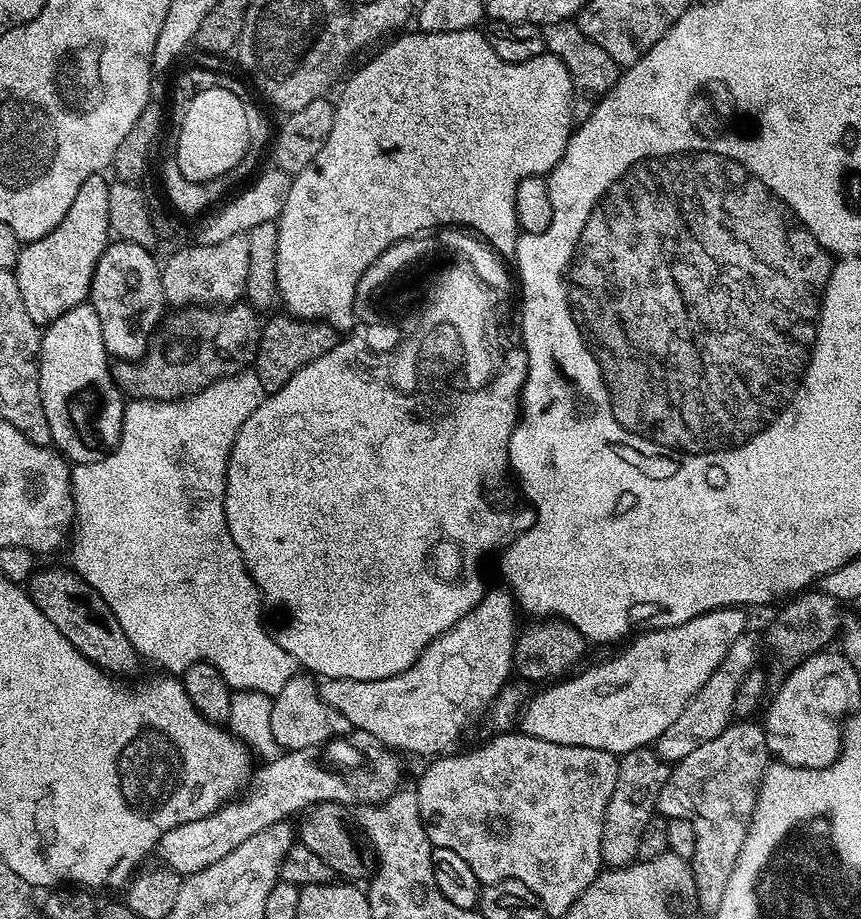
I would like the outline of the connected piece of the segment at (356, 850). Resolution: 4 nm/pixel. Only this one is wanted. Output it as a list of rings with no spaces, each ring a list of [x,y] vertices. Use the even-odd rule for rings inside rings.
[[[343,803],[312,805],[303,813],[302,819],[304,821],[301,822],[300,828],[298,824],[298,840],[299,843],[306,846],[306,850],[318,854],[318,858],[322,858],[322,862],[326,862],[326,866],[330,866],[330,870],[337,877],[348,882],[364,882],[376,871],[376,858],[372,845],[358,831],[357,825],[354,823],[353,813],[351,811],[348,813],[347,810],[348,808]]]

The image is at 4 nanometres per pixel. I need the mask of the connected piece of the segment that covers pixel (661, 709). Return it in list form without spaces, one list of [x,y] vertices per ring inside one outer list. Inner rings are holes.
[[[743,607],[716,608],[713,612],[690,618],[690,622],[682,622],[682,626],[641,631],[633,644],[623,645],[624,652],[585,672],[577,671],[559,682],[549,683],[545,692],[538,693],[533,700],[531,697],[518,717],[519,731],[526,736],[542,738],[542,742],[558,742],[558,746],[586,746],[617,754],[655,745],[662,732],[718,670],[734,640],[749,627],[744,612]]]

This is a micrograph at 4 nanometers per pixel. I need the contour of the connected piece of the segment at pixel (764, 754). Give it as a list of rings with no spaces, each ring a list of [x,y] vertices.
[[[732,722],[724,728],[718,737],[704,742],[696,750],[687,754],[669,771],[668,780],[662,786],[662,794],[658,794],[656,810],[659,815],[674,820],[685,820],[694,826],[696,849],[691,858],[692,868],[700,868],[700,872],[720,872],[720,888],[726,890],[726,882],[734,870],[734,862],[738,862],[738,854],[746,842],[748,825],[752,823],[752,815],[756,812],[756,798],[760,791],[760,783],[770,763],[770,753],[766,746],[766,734],[759,723]]]

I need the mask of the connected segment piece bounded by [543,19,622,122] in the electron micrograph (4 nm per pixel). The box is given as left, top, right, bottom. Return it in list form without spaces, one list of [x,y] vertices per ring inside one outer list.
[[[575,19],[545,24],[543,29],[545,49],[551,55],[560,57],[570,74],[573,121],[579,122],[590,118],[592,109],[620,79],[621,65],[616,64],[614,58],[610,58],[610,54],[606,54],[606,50],[602,50],[602,46],[598,46],[598,42],[590,42],[590,38],[586,38],[586,34],[582,34]]]

